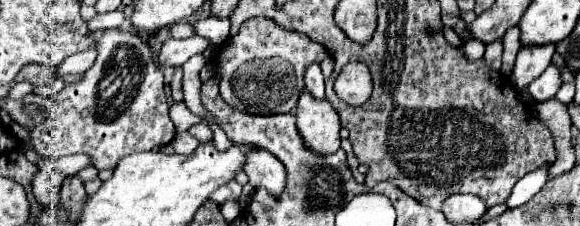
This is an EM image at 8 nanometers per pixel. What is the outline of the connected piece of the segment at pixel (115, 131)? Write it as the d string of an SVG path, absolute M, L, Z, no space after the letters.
M103 29L103 35L101 35L101 39L99 39L99 43L97 43L97 59L95 59L95 63L91 65L91 69L87 69L87 71L81 75L79 81L65 85L65 89L59 93L59 107L57 107L57 109L59 109L59 111L57 111L55 117L49 117L49 119L45 121L45 125L35 127L35 129L31 131L33 149L39 153L40 157L37 162L39 173L36 173L35 179L33 179L33 193L35 193L35 197L37 197L39 203L41 203L41 201L47 203L45 207L59 205L59 193L63 182L63 175L55 173L53 167L50 167L52 165L53 157L59 157L59 155L73 155L73 153L87 153L87 155L91 155L92 165L97 167L98 170L113 169L113 167L117 167L117 163L119 163L125 155L131 155L131 153L137 153L137 151L151 151L151 149L155 149L155 147L163 147L163 145L171 143L171 139L175 137L175 125L173 125L173 121L171 121L171 117L169 117L169 107L167 107L167 97L165 97L163 71L161 71L159 63L155 63L155 59L153 59L151 45L145 43L145 39L141 39L141 35L131 33L131 31L121 31L121 29Z

